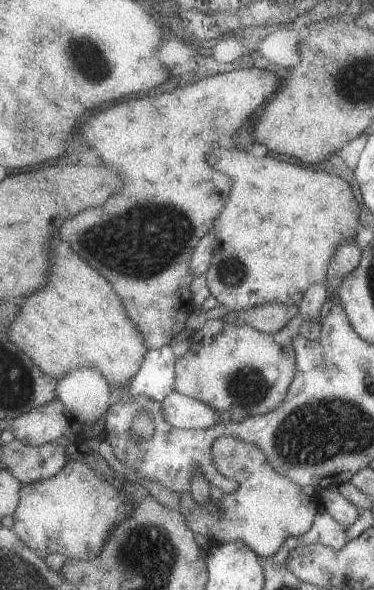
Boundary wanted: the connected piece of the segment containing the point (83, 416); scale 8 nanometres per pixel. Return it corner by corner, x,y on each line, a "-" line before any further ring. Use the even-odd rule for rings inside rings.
76,367
56,380
56,398
62,402
67,415
76,418
83,427
94,425
98,419
105,419
108,409
109,385
96,369

